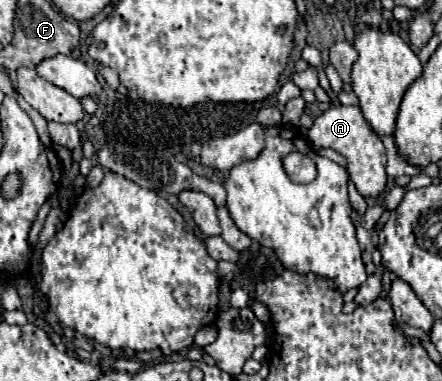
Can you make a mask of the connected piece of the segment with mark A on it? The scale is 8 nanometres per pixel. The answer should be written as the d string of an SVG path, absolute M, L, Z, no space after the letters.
M332 105L328 111L324 111L320 117L314 119L314 125L306 135L308 135L308 143L312 145L314 151L326 147L326 149L334 149L346 157L350 179L354 181L354 185L362 197L378 197L380 193L384 193L386 183L388 183L386 149L384 149L380 137L366 123L360 107Z

